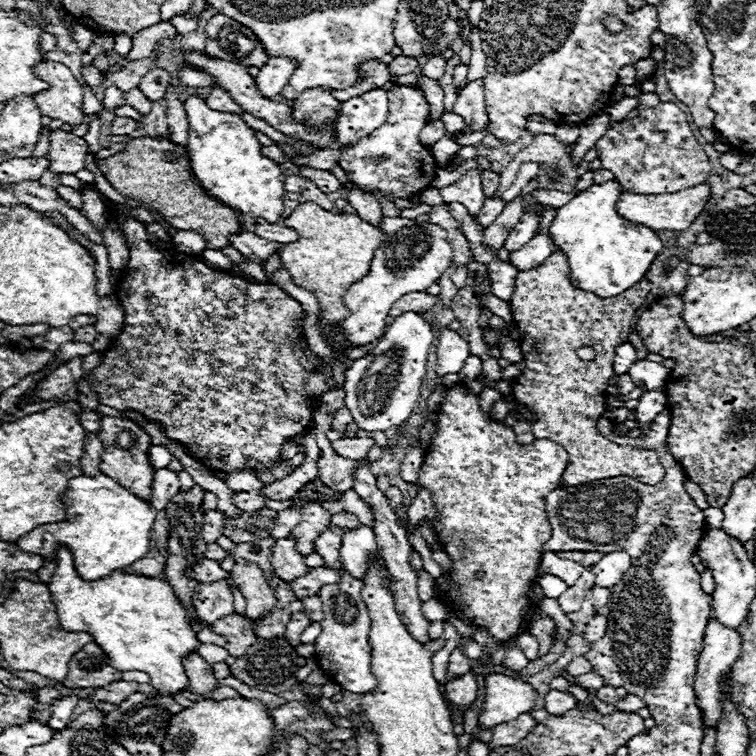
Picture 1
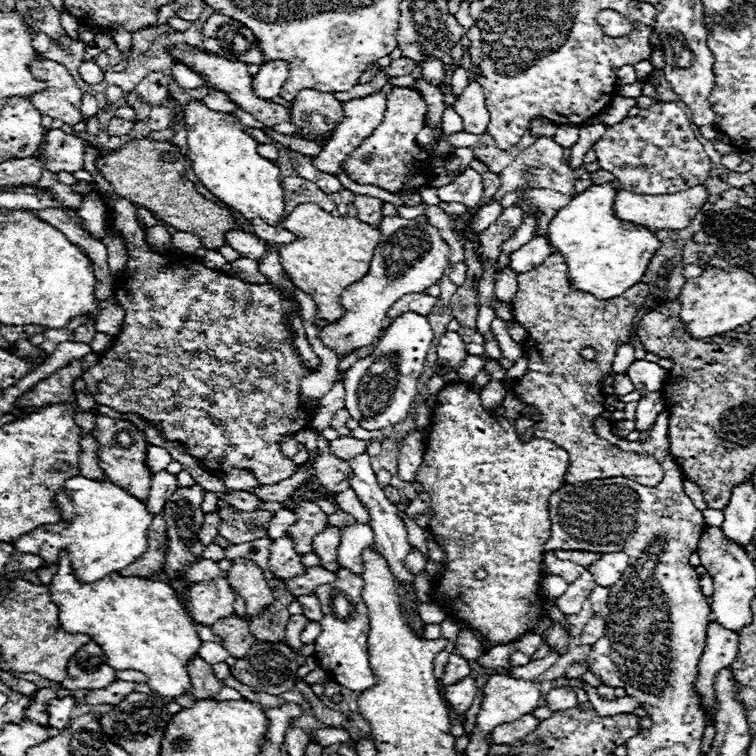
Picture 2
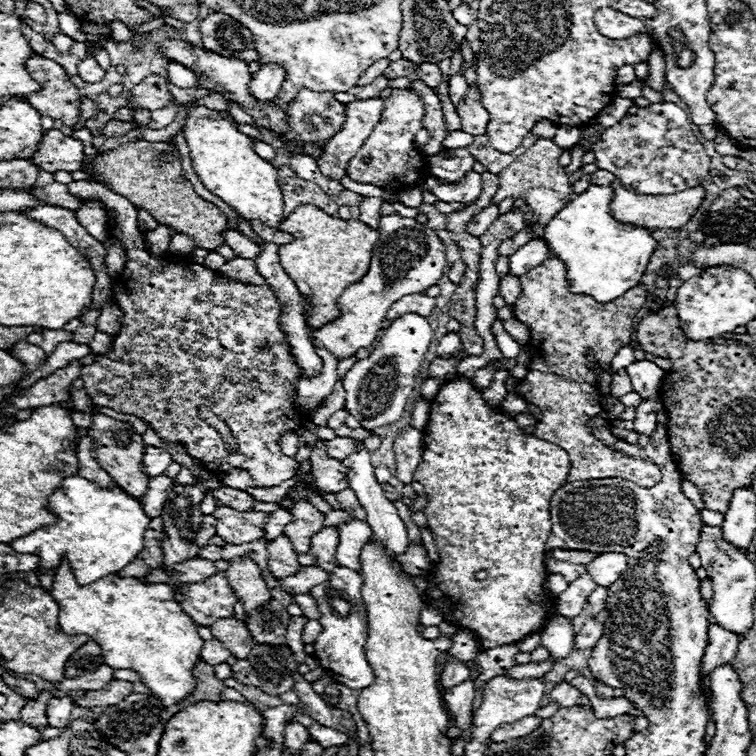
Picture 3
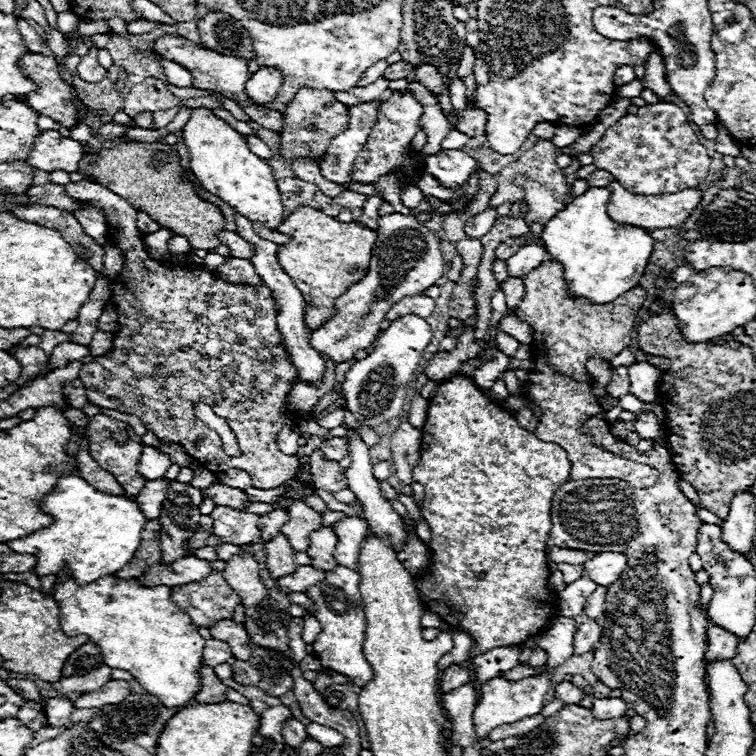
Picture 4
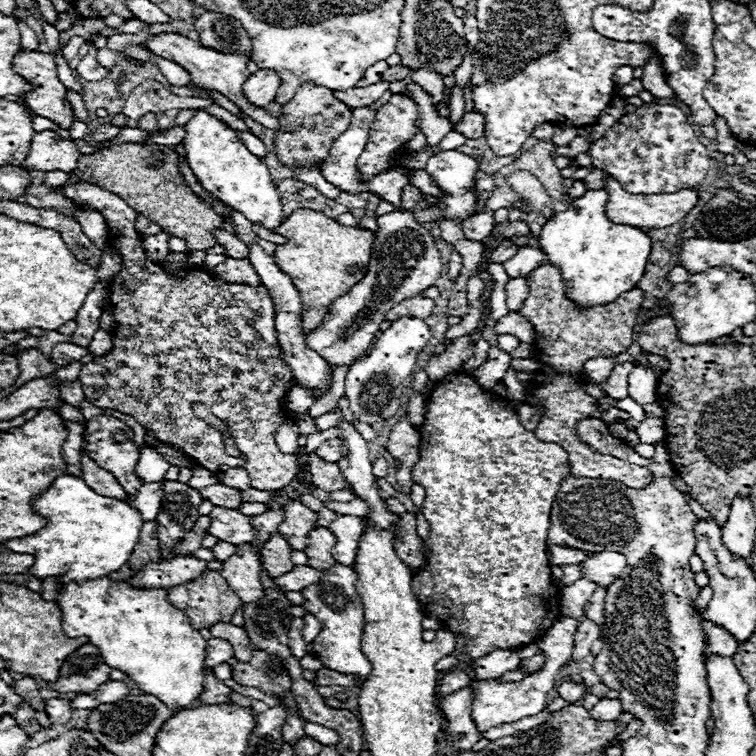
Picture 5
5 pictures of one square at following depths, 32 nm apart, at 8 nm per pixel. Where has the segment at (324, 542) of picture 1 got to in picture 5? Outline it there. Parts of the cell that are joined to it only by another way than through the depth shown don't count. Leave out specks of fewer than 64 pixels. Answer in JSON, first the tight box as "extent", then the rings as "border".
{"extent":[304,528,336,570],"border":[[[316,528],[316,530],[308,532],[308,546],[304,548],[304,552],[308,556],[308,566],[312,566],[316,570],[332,568],[332,564],[336,562],[332,558],[334,544],[336,544],[336,536],[332,532],[328,532],[328,528]]]}

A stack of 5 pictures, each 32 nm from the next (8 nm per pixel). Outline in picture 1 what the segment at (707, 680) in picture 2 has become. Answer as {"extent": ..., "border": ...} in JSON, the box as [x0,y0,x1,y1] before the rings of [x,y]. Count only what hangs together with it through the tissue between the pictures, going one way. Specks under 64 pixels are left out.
{"extent":[694,620,740,728],"border":[[[710,620],[706,626],[706,634],[704,634],[704,648],[702,654],[698,658],[698,674],[696,674],[696,682],[694,682],[694,692],[698,698],[698,706],[702,708],[704,714],[704,726],[712,726],[716,728],[718,718],[722,714],[722,692],[718,686],[718,680],[724,672],[728,672],[732,668],[732,664],[736,662],[736,658],[740,656],[740,634],[732,628],[722,626],[718,620]]]}

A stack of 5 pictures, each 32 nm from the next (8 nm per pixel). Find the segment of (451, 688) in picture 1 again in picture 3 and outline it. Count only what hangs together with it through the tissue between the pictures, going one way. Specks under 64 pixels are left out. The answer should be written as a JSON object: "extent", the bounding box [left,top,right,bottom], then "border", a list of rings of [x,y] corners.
{"extent":[444,680,474,744],"border":[[[466,680],[460,686],[454,686],[450,690],[446,690],[444,696],[444,704],[448,708],[448,714],[454,720],[454,726],[460,730],[460,734],[456,738],[462,738],[466,744],[472,740],[472,704],[474,704],[474,682]]]}

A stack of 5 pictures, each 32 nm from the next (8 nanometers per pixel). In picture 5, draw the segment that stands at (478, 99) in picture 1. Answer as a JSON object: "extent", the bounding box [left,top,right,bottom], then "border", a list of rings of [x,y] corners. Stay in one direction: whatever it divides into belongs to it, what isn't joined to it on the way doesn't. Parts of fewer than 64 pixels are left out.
{"extent":[454,112,484,140],"border":[[[466,112],[462,120],[454,126],[456,132],[460,132],[468,140],[476,140],[484,136],[484,116],[478,112]]]}

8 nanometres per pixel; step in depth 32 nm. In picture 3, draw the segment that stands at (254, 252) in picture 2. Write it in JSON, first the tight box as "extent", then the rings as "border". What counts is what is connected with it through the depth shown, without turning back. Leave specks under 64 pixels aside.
{"extent":[222,230,260,258],"border":[[[236,230],[222,232],[222,240],[224,240],[226,246],[230,246],[234,250],[236,256],[244,256],[244,258],[256,258],[258,256],[260,248],[252,240],[248,240],[240,232],[236,232]]]}

